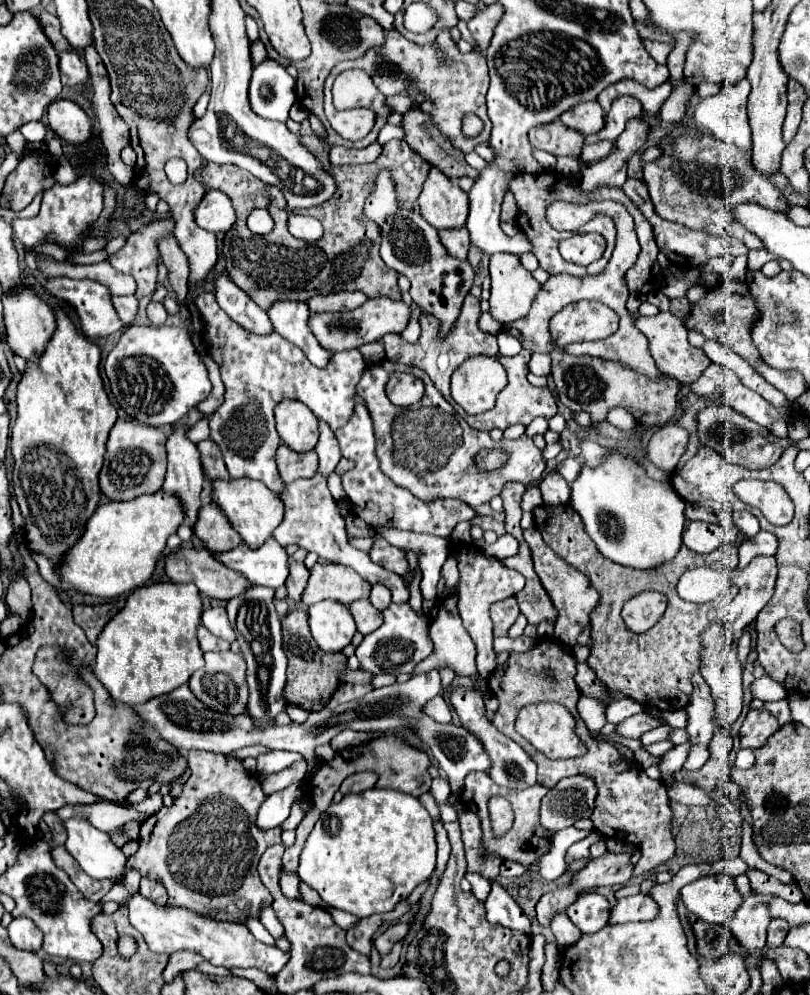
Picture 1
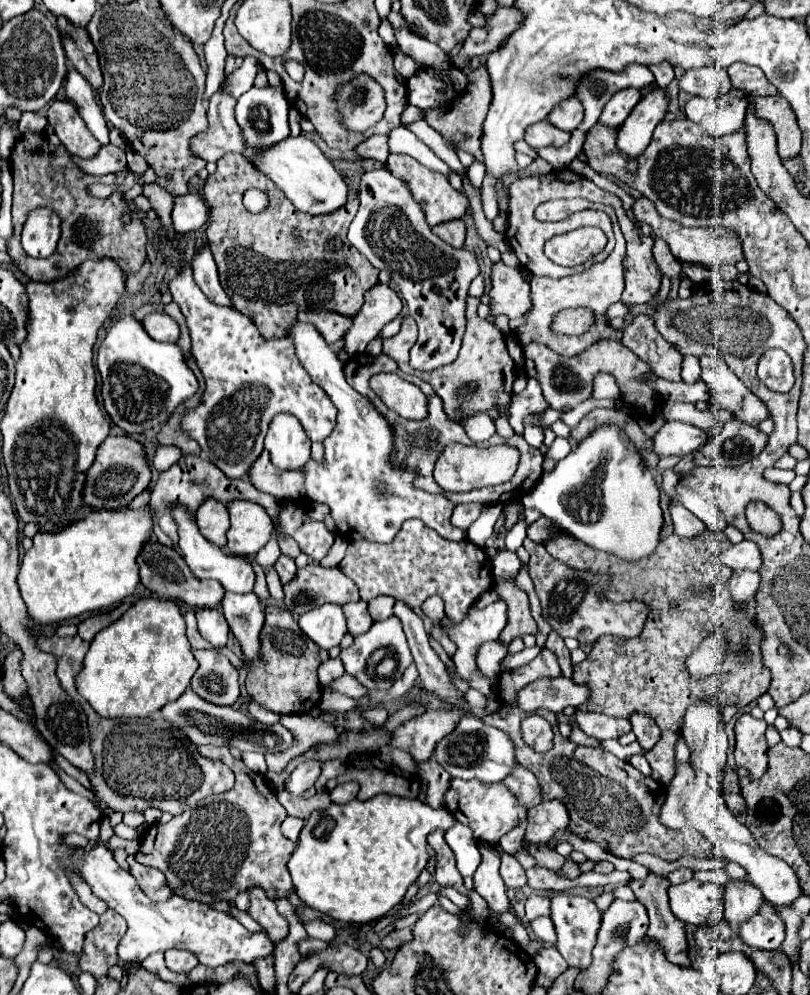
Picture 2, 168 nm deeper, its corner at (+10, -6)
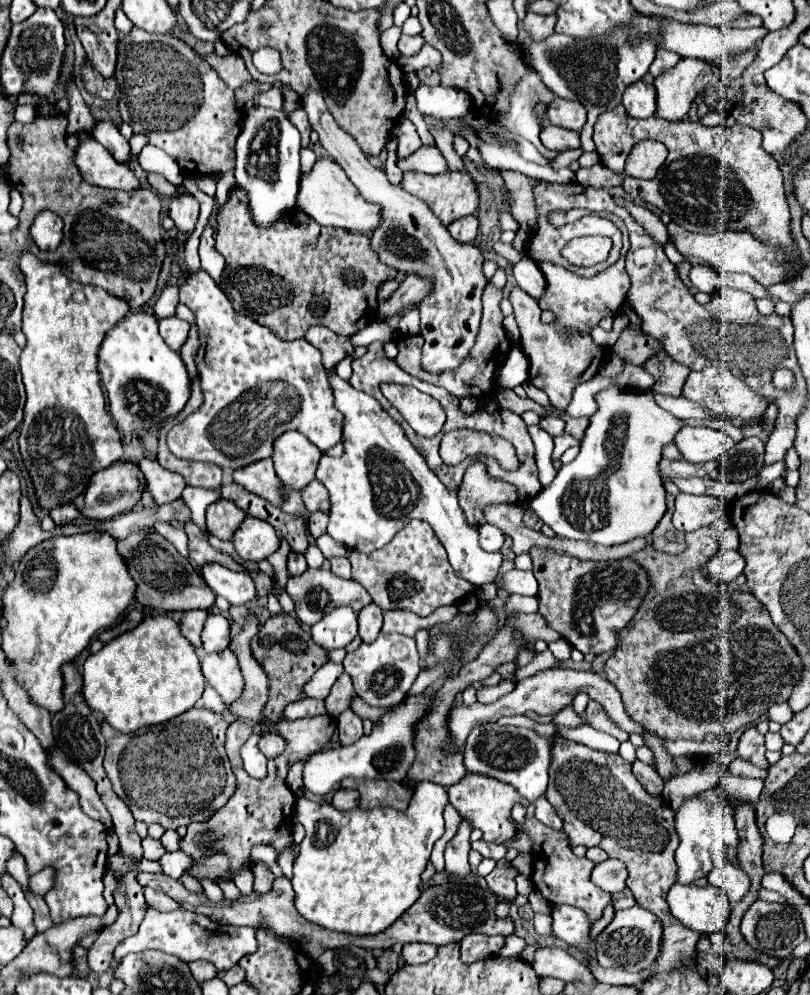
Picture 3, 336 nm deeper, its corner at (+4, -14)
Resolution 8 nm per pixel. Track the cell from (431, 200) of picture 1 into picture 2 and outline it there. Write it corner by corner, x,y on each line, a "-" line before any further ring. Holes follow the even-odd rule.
388,155
386,167
396,177
406,179
416,203
422,203
422,211
424,211
426,223
430,223
430,227
434,227
438,223
448,223
448,221
454,221
454,219
462,219
466,215
466,209
468,209
466,195
462,195
456,189
452,189
444,175
440,175
436,171
430,171
428,167
420,165
414,157
408,157
408,155

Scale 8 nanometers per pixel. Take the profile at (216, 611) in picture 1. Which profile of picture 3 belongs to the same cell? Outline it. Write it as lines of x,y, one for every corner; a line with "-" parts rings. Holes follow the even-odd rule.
208,613
208,619
204,623
202,631
202,647
206,653
222,651
230,643
230,623
220,613

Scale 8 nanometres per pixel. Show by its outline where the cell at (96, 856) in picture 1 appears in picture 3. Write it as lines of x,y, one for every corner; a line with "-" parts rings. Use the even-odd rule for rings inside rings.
148,909
146,915
144,915
140,931
130,941
122,941
116,947
114,957
118,961
128,953
140,953
140,951
146,951
146,949
160,949
164,953
170,953
170,955
176,955
176,957
184,959
186,963
206,959
206,961
214,963
218,969
230,969
244,955
256,951
256,945
258,943
256,943
252,927
218,925
218,923
210,921
208,917
186,911
186,909
178,909
178,911
172,911
172,913
160,913
156,909

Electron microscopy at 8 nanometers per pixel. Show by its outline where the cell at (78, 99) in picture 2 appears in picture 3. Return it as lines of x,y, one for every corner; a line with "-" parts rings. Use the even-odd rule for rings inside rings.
98,121
94,129
94,139
102,143
120,163
128,163
130,159
130,145
128,141
120,135
120,131
110,123
110,121

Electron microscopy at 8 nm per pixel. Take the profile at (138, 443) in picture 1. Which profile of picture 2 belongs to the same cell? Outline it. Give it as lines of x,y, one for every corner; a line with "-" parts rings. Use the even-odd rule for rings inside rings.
110,435
106,441
98,447
94,465
90,467
84,483
84,503
98,509
116,509
126,507
136,495
140,495
144,489
148,489
152,481
152,471
148,463
148,455
142,443
134,441
126,435

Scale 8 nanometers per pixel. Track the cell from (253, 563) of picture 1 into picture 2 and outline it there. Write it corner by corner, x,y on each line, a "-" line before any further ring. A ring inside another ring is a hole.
170,507
168,511
176,525
178,525
178,535
180,535
180,541
178,541
178,547
182,551
182,557
186,559
188,567
194,571
196,577
200,579
216,579
222,583
222,587
226,591
232,591
232,593
250,593
252,587
254,587
254,581
256,581
256,573
254,573
254,567
250,563
250,557
240,557
240,555
228,555
224,553
220,547
208,543
200,533
198,533
198,527
196,527
196,521
194,521
194,515
190,511
186,511
186,507

